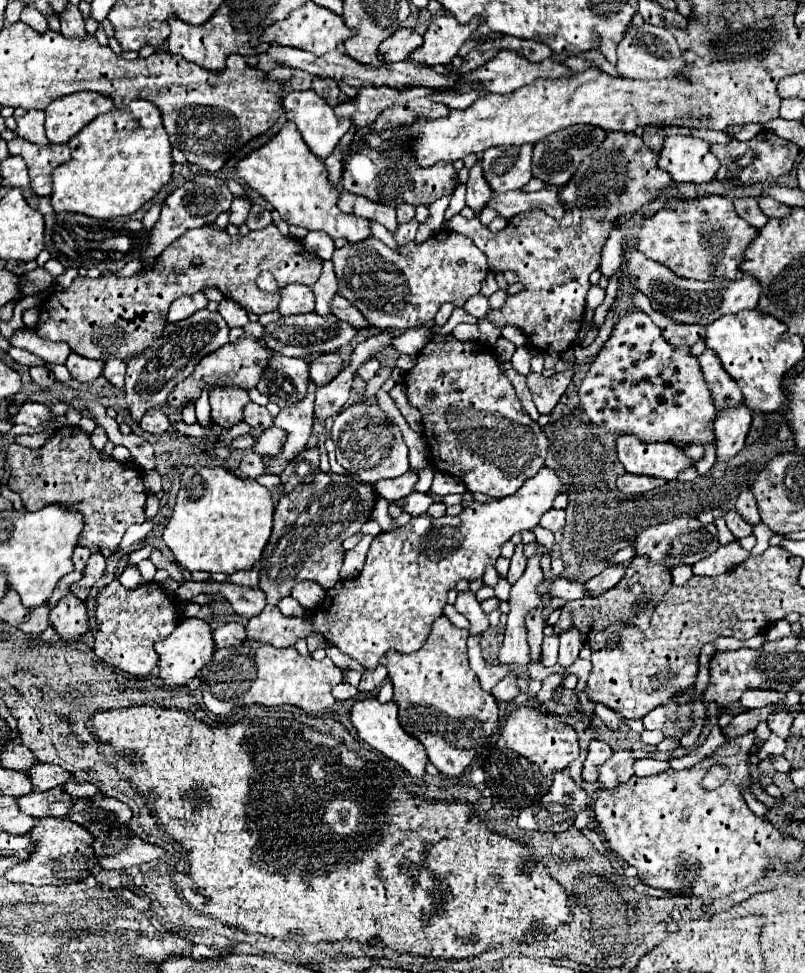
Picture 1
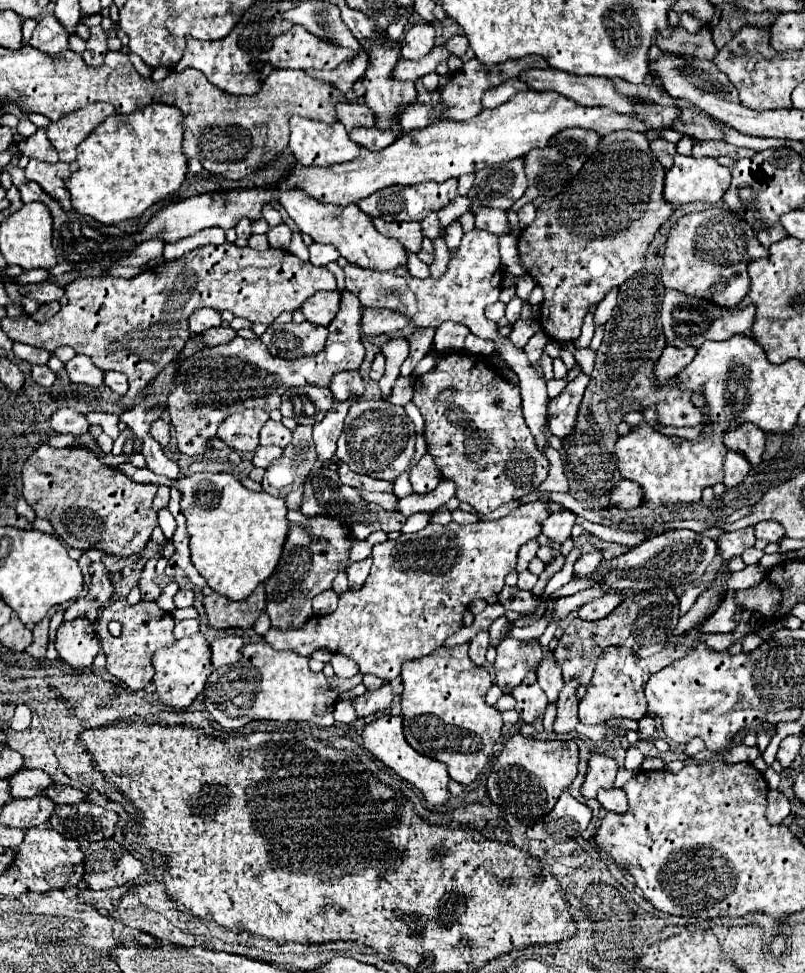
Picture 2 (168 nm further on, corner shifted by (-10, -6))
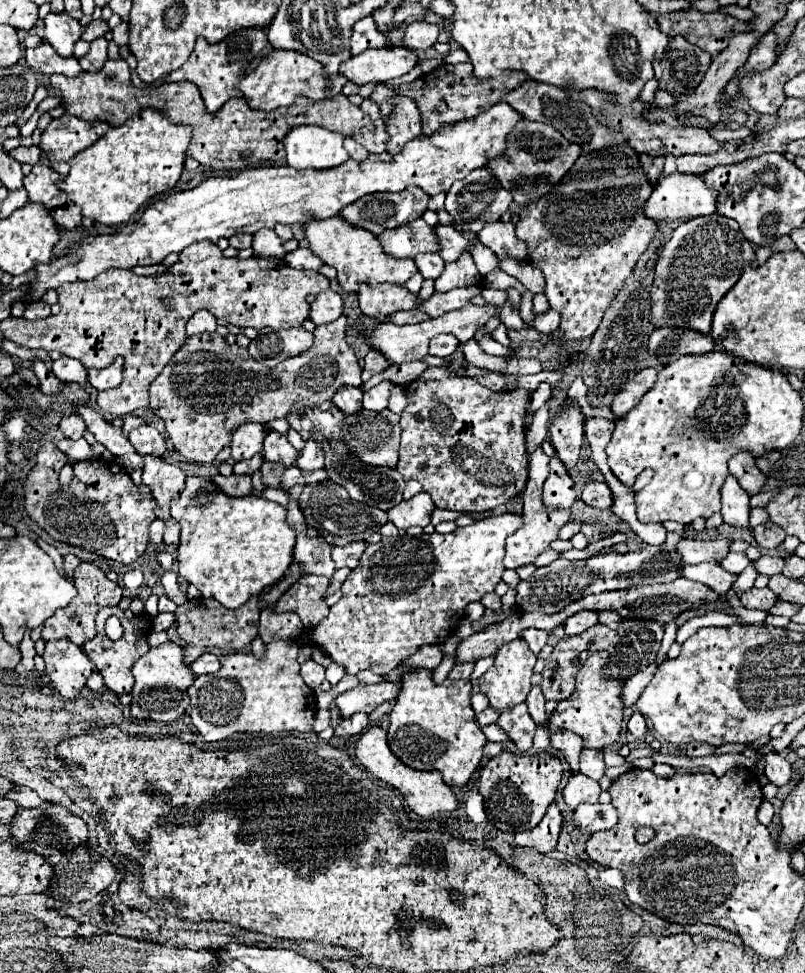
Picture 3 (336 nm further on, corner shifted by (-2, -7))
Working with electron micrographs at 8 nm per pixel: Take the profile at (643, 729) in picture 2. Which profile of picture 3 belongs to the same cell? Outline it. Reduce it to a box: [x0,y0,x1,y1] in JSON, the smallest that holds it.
[627,712,647,738]

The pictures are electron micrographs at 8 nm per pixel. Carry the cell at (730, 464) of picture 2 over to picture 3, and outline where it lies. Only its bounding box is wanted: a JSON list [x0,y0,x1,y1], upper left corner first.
[721,476,749,528]

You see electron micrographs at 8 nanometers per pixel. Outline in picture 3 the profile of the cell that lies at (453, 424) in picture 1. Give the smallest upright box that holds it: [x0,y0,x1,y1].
[397,366,529,512]

